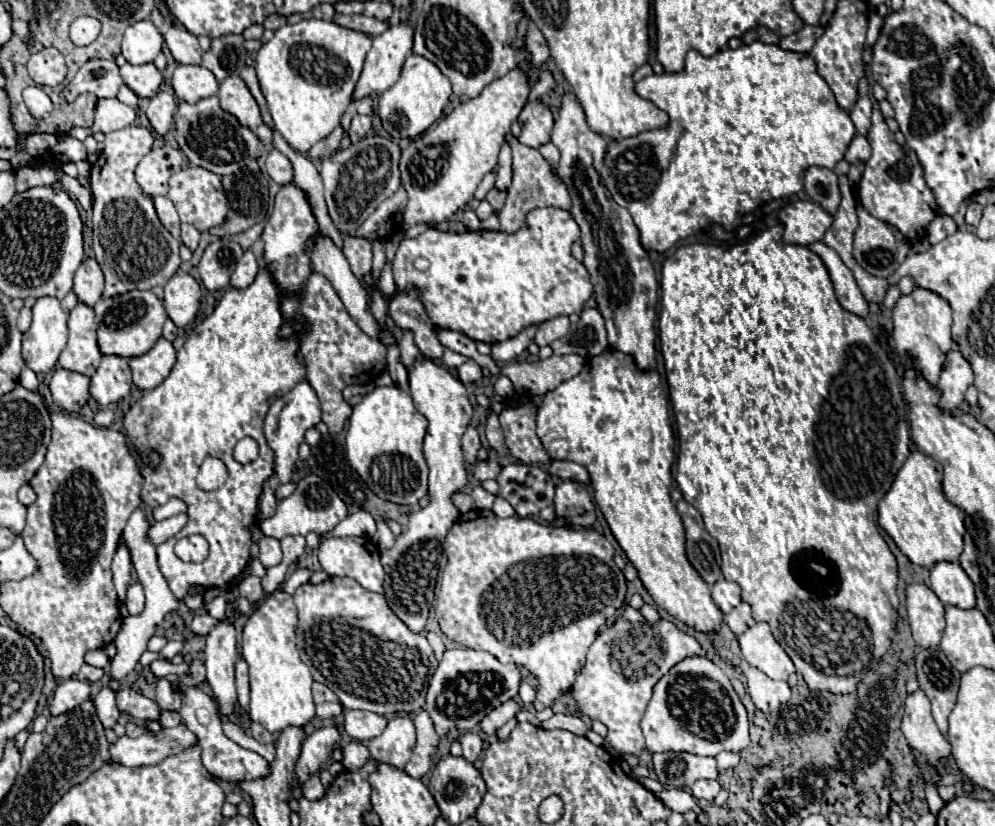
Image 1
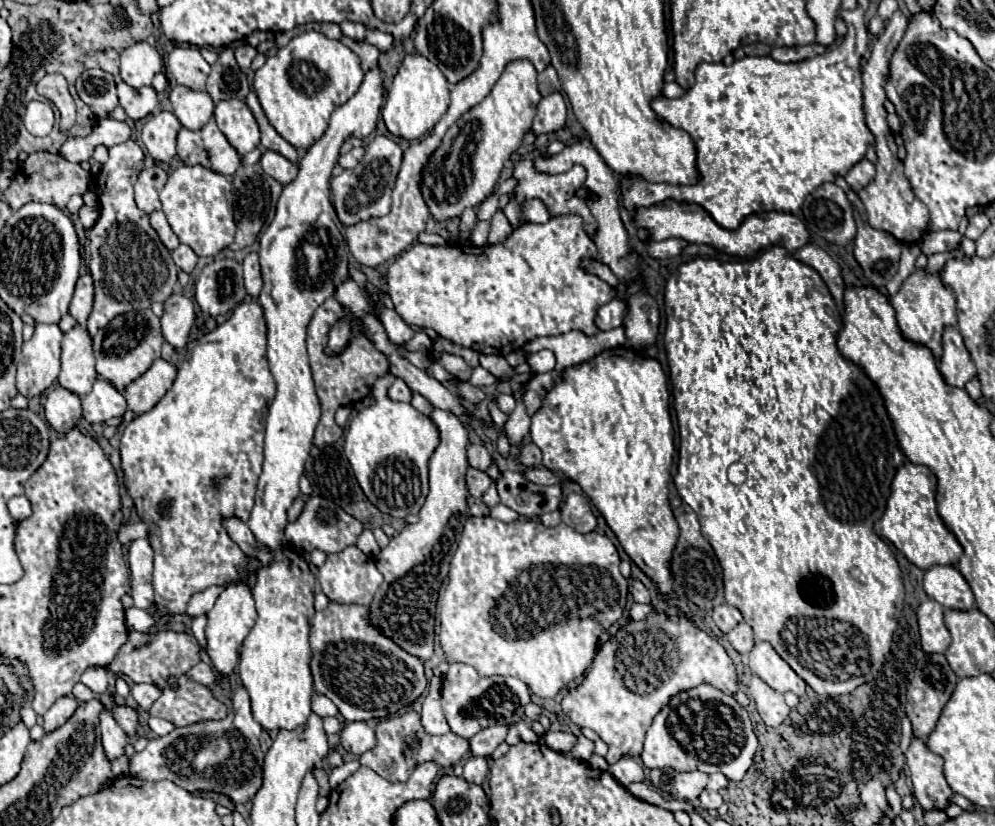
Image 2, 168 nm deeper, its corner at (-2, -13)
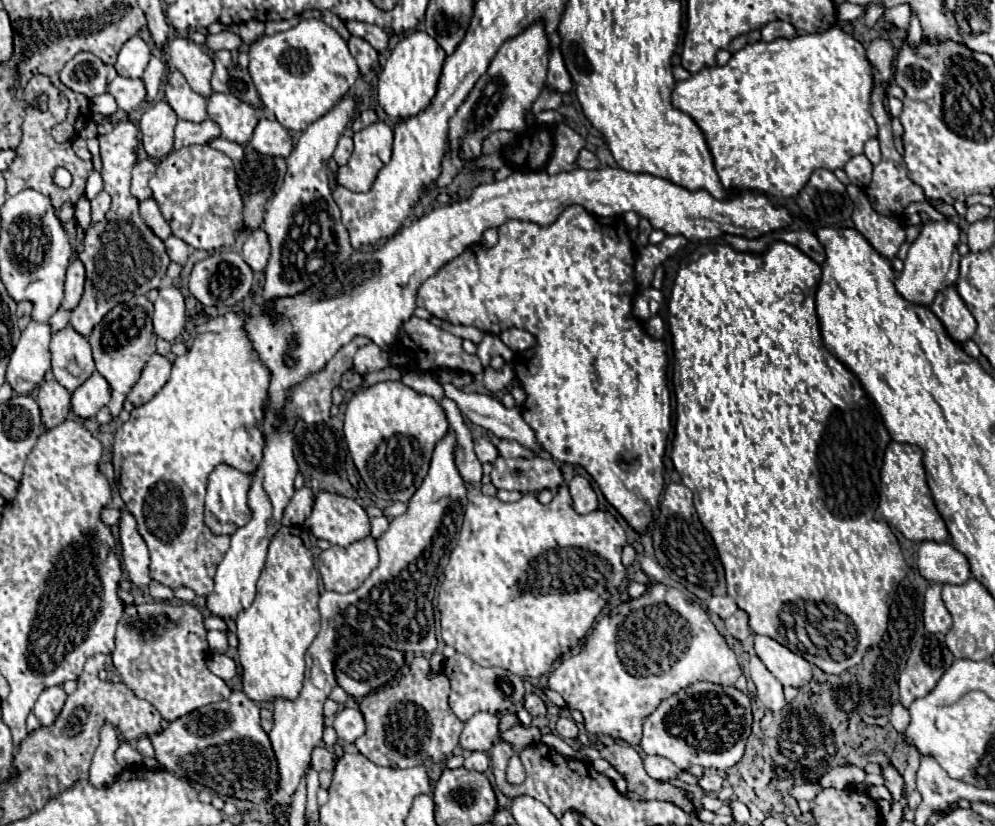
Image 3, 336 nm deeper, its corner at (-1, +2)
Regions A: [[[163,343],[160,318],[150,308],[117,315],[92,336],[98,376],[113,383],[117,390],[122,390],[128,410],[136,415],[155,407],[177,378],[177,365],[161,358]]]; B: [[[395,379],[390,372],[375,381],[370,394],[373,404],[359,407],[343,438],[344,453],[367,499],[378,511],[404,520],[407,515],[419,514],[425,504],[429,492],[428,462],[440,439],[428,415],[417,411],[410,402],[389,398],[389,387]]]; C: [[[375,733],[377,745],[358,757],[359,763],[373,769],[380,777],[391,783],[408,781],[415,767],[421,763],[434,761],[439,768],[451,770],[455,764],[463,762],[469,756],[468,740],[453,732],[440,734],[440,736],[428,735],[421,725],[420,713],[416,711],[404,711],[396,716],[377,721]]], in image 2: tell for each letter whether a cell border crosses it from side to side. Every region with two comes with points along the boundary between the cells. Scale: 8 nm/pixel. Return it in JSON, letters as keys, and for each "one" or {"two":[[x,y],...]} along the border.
{"A":{"two":[[160,358],[157,358],[141,374],[131,380],[124,387],[124,390]]},"B":"one","C":"one"}

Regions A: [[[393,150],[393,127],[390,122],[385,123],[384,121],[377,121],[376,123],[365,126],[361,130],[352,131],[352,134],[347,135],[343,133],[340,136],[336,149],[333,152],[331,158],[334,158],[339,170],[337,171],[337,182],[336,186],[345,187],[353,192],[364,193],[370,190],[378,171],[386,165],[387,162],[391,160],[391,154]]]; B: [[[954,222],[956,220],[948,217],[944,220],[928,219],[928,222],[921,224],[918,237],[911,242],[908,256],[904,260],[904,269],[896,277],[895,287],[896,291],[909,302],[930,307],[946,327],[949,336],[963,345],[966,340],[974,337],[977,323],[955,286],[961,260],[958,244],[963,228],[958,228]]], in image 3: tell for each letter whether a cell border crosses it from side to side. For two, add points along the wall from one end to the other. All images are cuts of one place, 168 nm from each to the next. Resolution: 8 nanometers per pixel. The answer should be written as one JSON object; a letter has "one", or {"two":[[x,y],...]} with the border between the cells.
{"A":{"two":[[351,134],[353,144],[351,153],[347,162],[339,169]]},"B":{"two":[[954,285],[947,285],[942,288],[935,295],[930,306]]}}

